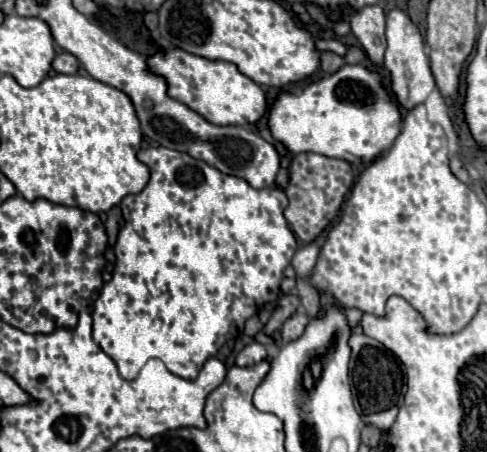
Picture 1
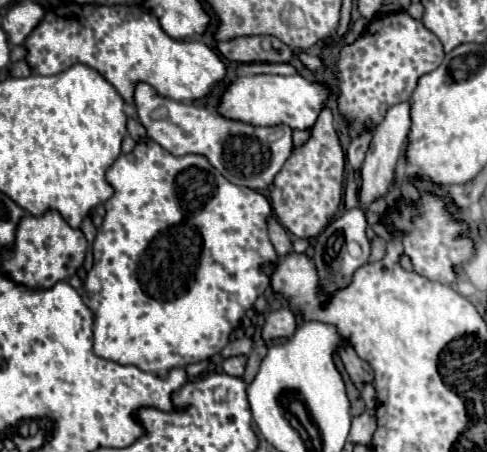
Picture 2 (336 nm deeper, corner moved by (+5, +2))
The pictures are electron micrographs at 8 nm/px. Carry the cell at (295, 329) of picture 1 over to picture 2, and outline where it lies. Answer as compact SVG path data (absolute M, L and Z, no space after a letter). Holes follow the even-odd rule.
M279 308L267 314L263 324L263 340L277 340L277 338L289 338L297 328L295 314L291 308Z

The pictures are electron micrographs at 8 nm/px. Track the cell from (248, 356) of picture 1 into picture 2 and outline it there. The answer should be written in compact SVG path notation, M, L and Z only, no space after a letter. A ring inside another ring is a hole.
M231 356L223 360L223 372L231 376L243 376L247 364L247 356Z

